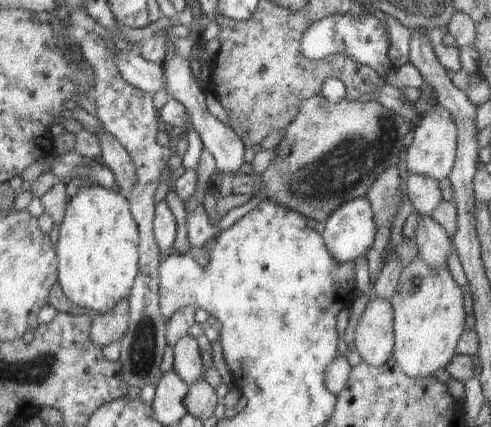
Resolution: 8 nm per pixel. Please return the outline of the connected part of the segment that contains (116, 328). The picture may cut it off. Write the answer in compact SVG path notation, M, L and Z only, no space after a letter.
M122 298L111 310L101 314L93 314L90 337L101 348L108 344L119 342L128 327L130 302Z

